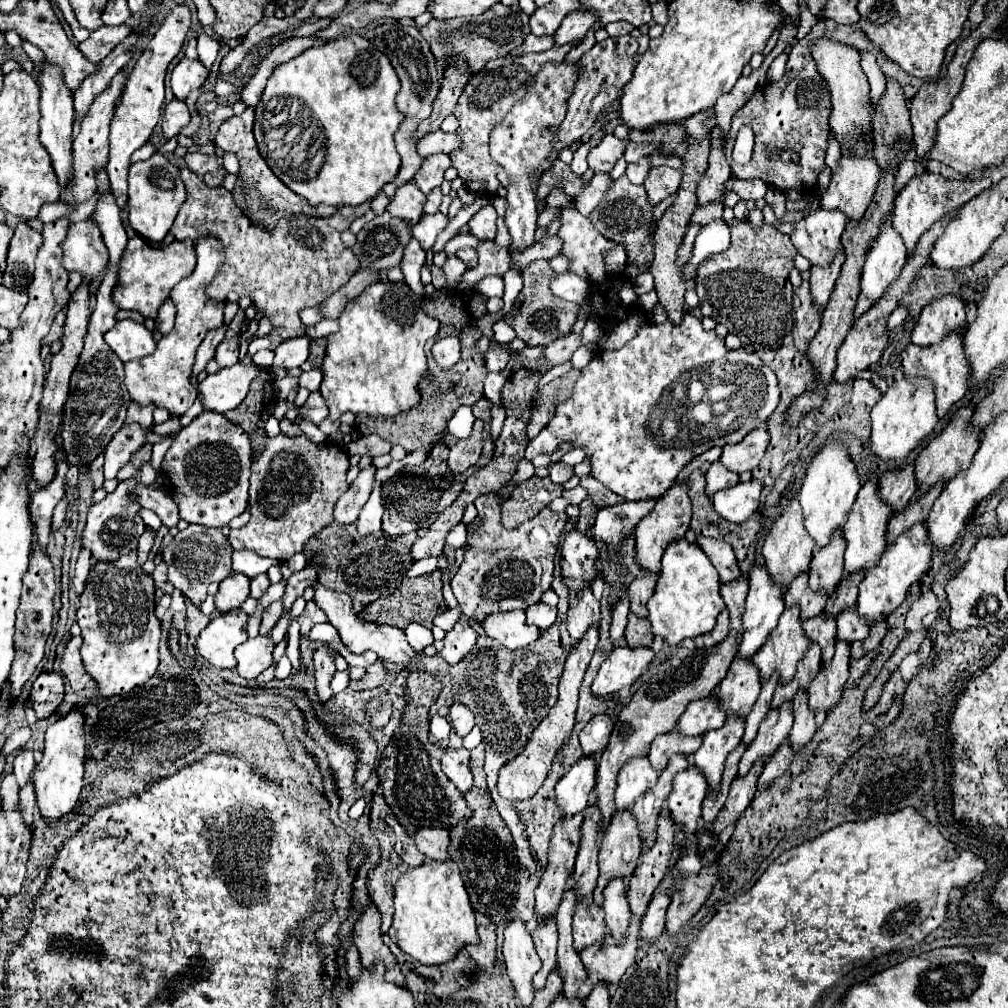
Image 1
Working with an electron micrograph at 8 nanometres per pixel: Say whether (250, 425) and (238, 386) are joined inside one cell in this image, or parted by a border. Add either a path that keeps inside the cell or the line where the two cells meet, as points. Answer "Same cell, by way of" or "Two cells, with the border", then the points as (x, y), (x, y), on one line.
Two cells, with the border (224, 415), (230, 410), (238, 409), (240, 404), (247, 398), (250, 384), (257, 379), (260, 368)

